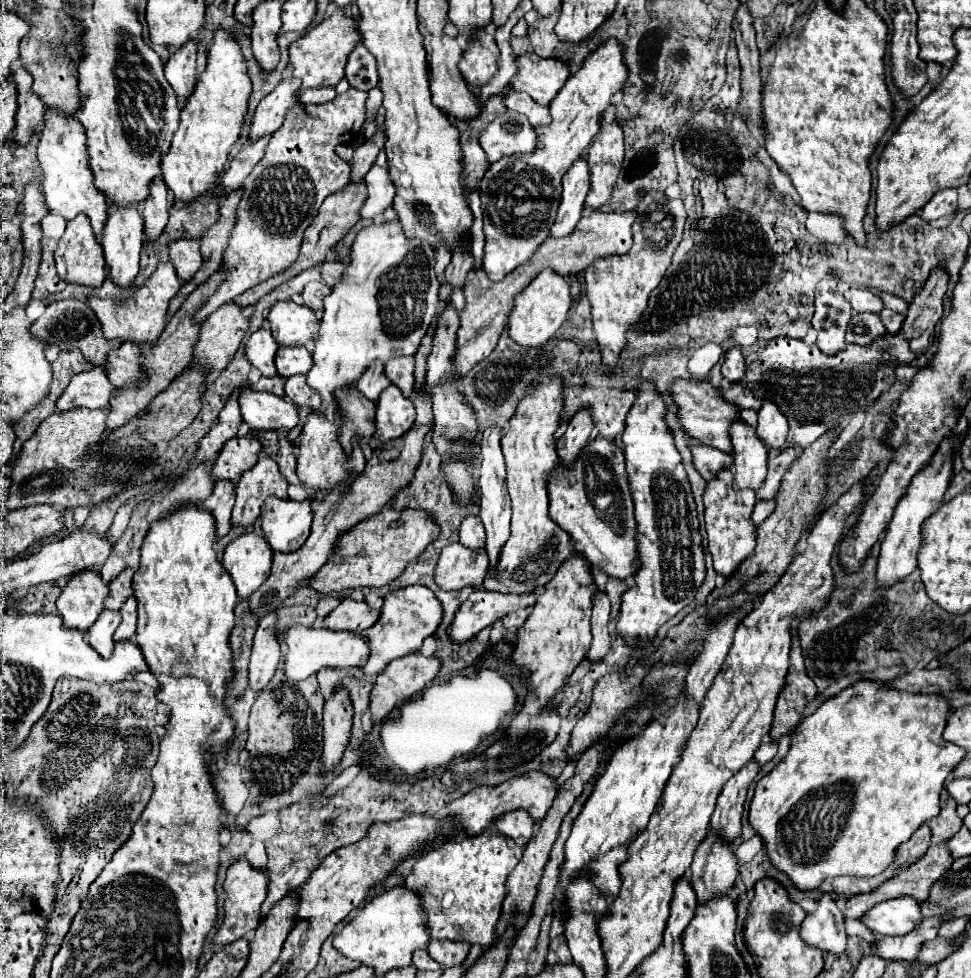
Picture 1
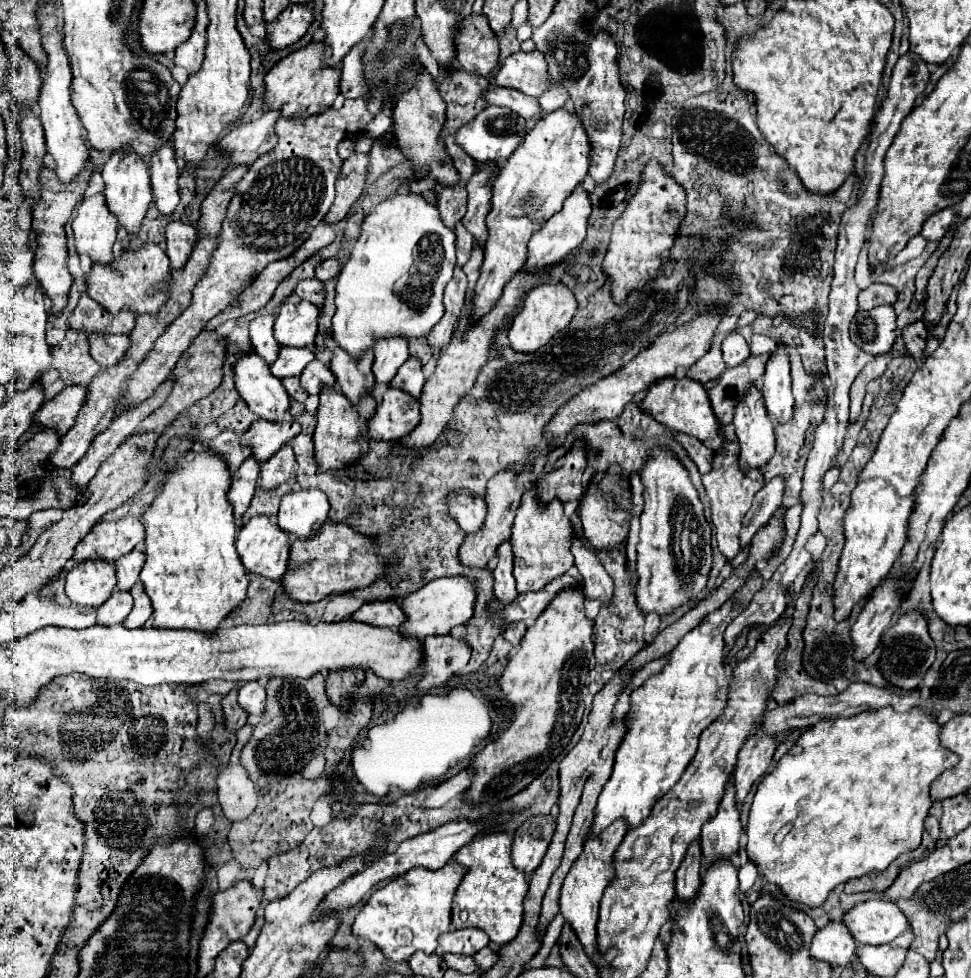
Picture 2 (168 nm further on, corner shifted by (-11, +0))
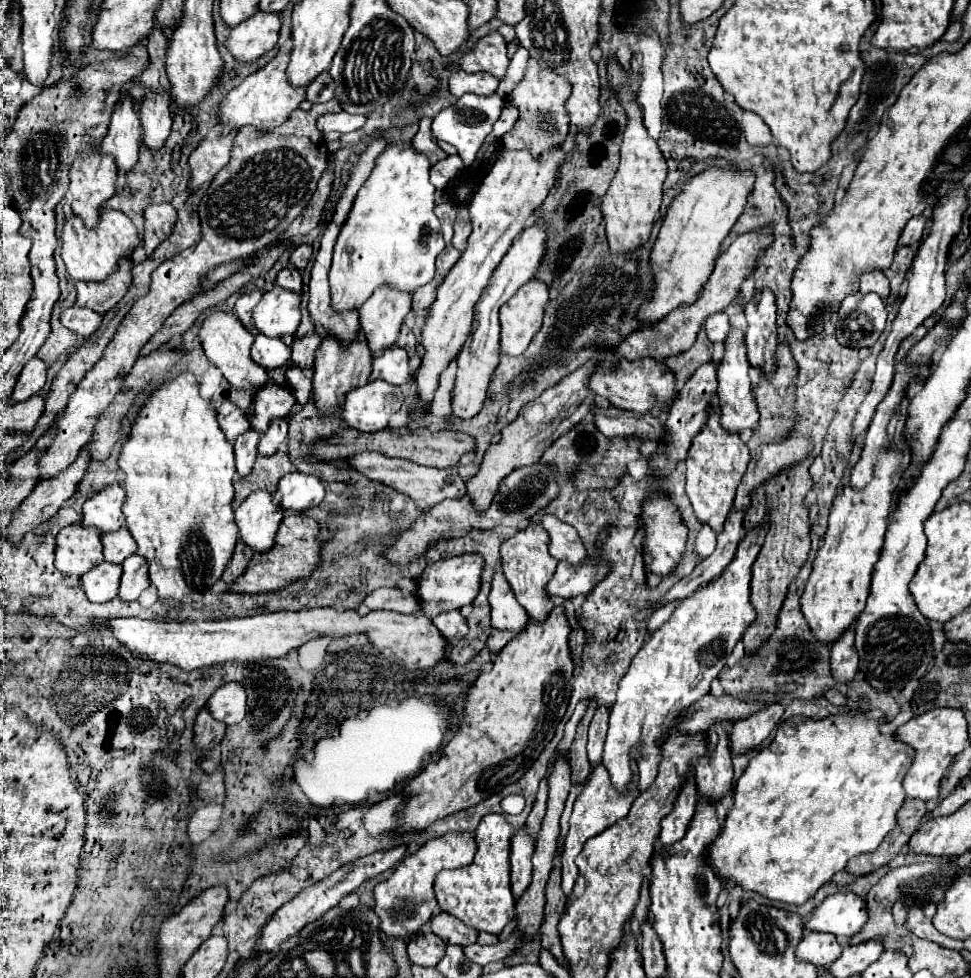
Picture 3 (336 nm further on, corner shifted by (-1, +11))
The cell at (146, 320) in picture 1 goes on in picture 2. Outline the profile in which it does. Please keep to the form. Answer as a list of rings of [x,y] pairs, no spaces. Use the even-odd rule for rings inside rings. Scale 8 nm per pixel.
[[[144,244],[136,250],[122,250],[120,256],[116,256],[110,264],[92,264],[90,272],[86,274],[86,284],[88,284],[88,296],[100,302],[108,312],[118,312],[120,308],[130,308],[134,314],[156,314],[162,306],[164,300],[168,298],[168,290],[164,292],[152,292],[152,286],[158,282],[168,282],[170,280],[170,264],[168,256],[164,250],[156,244]]]

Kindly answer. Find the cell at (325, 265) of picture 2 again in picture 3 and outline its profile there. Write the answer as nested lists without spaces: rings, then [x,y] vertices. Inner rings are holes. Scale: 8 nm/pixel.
[[[298,245],[296,249],[294,249],[294,253],[292,253],[292,257],[290,257],[290,261],[294,263],[294,267],[296,269],[306,269],[306,265],[308,265],[308,261],[310,261],[310,257],[312,257],[312,247],[310,245]]]

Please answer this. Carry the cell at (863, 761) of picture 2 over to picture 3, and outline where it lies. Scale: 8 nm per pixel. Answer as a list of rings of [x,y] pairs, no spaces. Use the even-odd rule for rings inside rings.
[[[852,711],[836,713],[836,715],[830,715],[830,717],[824,717],[824,719],[810,719],[810,717],[784,719],[778,725],[778,731],[776,731],[776,737],[772,739],[772,743],[768,747],[764,747],[762,751],[758,751],[750,759],[750,765],[746,767],[746,771],[738,779],[736,791],[734,791],[734,807],[726,817],[726,827],[718,835],[718,841],[714,841],[710,845],[708,861],[714,867],[714,871],[718,873],[718,877],[722,877],[724,881],[734,879],[742,889],[756,891],[762,897],[768,897],[768,899],[774,899],[774,901],[782,901],[782,903],[790,903],[790,905],[802,905],[822,885],[830,883],[834,873],[842,871],[852,857],[858,857],[858,855],[864,855],[864,853],[872,853],[882,843],[882,839],[892,829],[896,829],[896,825],[898,825],[898,809],[906,801],[906,791],[902,789],[902,779],[906,777],[906,773],[908,773],[908,769],[910,769],[910,765],[914,761],[914,751],[910,749],[910,745],[898,741],[896,733],[882,733],[880,731],[882,723],[886,723],[886,721],[888,721],[886,717],[872,719],[872,717],[866,717],[864,713],[856,713],[854,715]]]

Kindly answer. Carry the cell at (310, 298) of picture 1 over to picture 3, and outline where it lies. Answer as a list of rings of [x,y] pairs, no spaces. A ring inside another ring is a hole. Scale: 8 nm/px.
[[[286,267],[286,269],[282,269],[282,271],[278,273],[278,277],[276,277],[276,283],[278,283],[282,289],[302,293],[302,273],[300,273],[296,267]]]

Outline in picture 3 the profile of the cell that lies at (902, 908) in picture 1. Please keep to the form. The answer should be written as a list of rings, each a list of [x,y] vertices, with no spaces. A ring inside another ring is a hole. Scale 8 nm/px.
[[[846,891],[826,897],[824,903],[820,903],[812,911],[812,917],[804,923],[804,927],[810,931],[834,933],[844,943],[848,937],[860,933],[866,921],[868,921],[866,899],[852,891]]]

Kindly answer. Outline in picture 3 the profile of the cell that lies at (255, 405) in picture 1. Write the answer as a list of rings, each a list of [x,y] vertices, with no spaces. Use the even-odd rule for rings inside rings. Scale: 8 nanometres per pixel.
[[[252,291],[248,295],[242,295],[234,307],[238,317],[228,315],[228,313],[212,313],[206,317],[206,321],[202,323],[202,331],[200,331],[200,343],[202,343],[206,357],[222,371],[222,375],[228,379],[228,383],[238,391],[256,393],[258,389],[262,389],[270,381],[268,371],[262,369],[260,365],[254,365],[254,361],[250,361],[250,345],[254,343],[254,335],[250,333],[250,331],[254,331],[252,311],[260,299],[262,299],[260,291]]]

